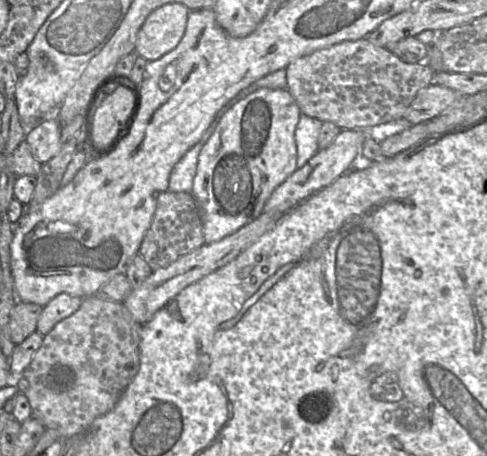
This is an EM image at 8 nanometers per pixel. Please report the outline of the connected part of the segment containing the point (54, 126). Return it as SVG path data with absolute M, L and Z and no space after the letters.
M49 119L26 133L25 141L29 144L33 156L42 165L60 151L61 131L62 124L58 119Z

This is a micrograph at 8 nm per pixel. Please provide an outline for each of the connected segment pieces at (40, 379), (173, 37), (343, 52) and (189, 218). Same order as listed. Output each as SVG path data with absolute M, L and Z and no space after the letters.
M96 294L83 298L79 309L75 313L58 322L52 330L43 336L43 342L34 354L30 364L20 376L15 378L15 385L19 392L28 398L32 417L40 421L45 428L55 429L64 437L70 439L88 428L96 418L110 412L139 370L141 328L142 325L134 320L123 302L105 301L97 297Z
M166 3L152 11L138 32L135 53L147 61L153 61L173 50L185 33L189 12L182 3Z
M362 38L355 41L343 41L332 46L319 49L311 54L299 57L292 61L286 68L286 78L287 78L287 88L295 99L297 105L299 106L301 113L312 118L319 119L322 122L330 121L339 126L342 130L349 129L361 129L369 130L372 127L388 126L387 124L392 121L400 120L403 118L406 110L414 100L417 93L431 85L433 83L435 71L430 67L429 64L425 62L421 63L406 63L402 61L399 57L394 55L387 48L374 45L369 41L368 38Z
M169 190L160 193L157 196L157 207L152 223L139 249L139 254L151 269L155 271L164 268L204 243L202 218L192 193L170 192Z

